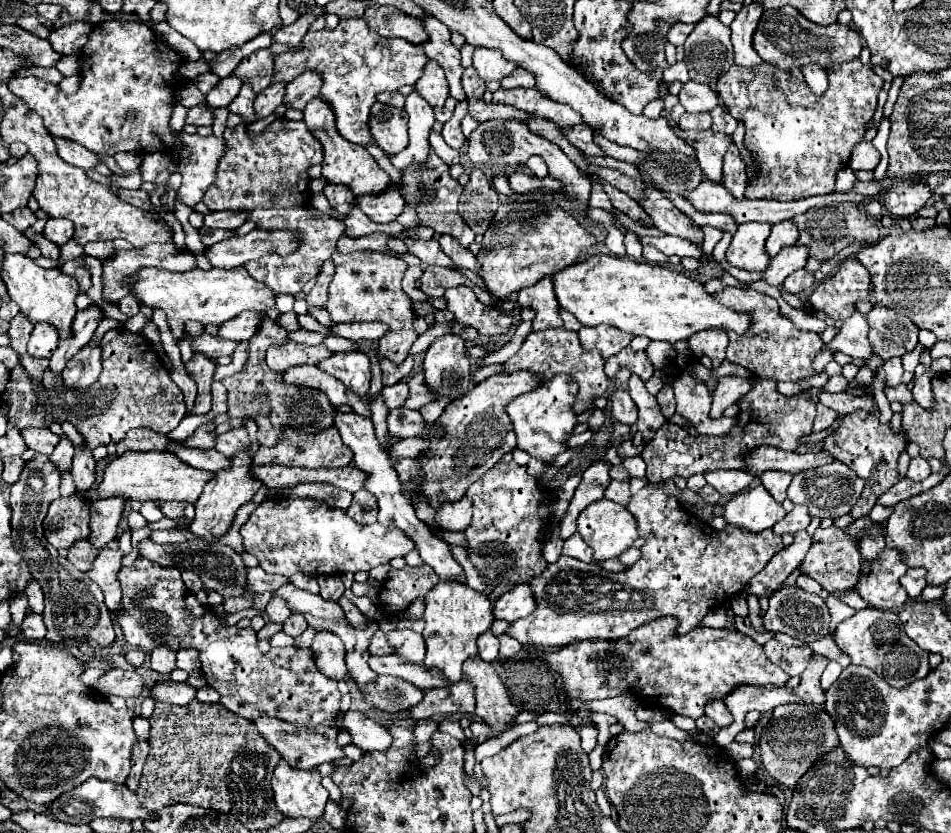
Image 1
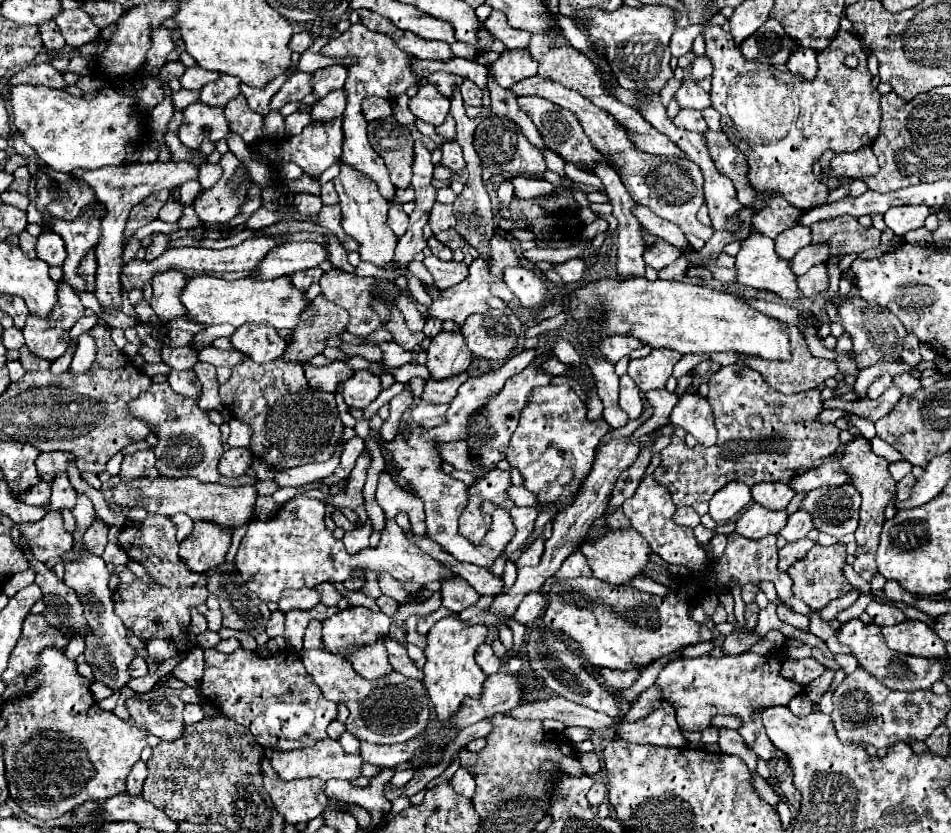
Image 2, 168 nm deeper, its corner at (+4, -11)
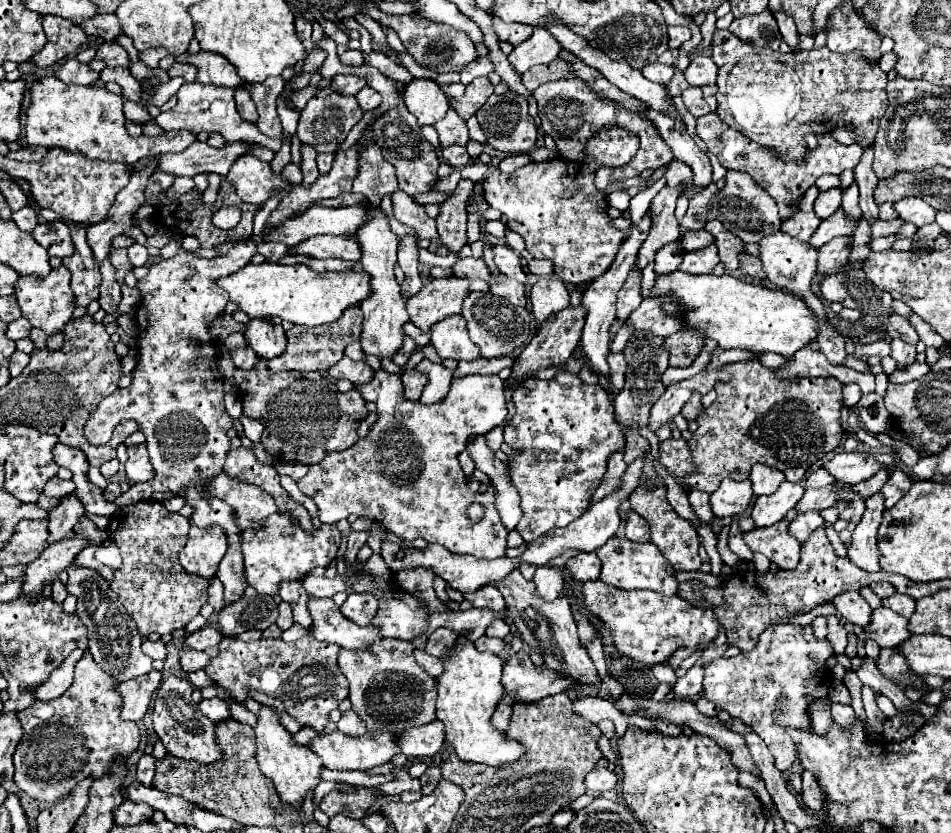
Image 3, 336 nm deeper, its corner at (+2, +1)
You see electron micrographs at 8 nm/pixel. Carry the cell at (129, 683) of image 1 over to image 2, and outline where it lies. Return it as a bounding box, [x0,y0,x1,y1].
[126,696,184,742]

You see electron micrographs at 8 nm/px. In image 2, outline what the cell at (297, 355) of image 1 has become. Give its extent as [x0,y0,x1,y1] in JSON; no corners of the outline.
[304,362,354,392]

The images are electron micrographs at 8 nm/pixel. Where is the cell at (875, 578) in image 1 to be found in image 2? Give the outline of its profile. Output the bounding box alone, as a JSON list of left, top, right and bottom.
[866,602,906,626]

